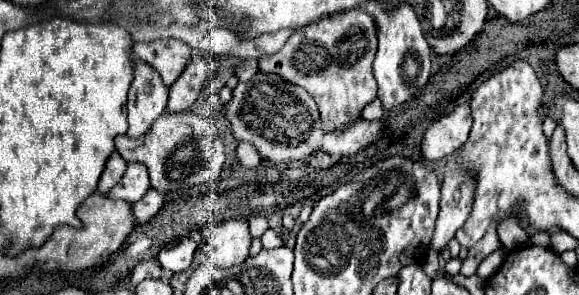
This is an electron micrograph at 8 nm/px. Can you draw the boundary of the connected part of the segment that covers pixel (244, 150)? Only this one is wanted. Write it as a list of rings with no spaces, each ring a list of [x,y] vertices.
[[[240,141],[238,143],[238,159],[240,159],[240,163],[244,165],[244,167],[248,167],[248,169],[252,169],[252,167],[258,167],[260,165],[260,153],[256,151],[256,147],[252,145],[252,143],[248,143],[248,141]]]

